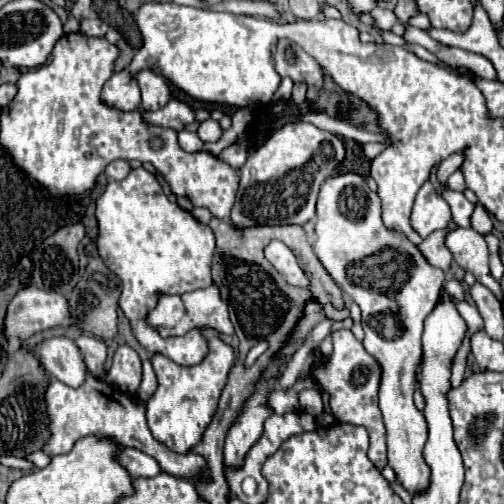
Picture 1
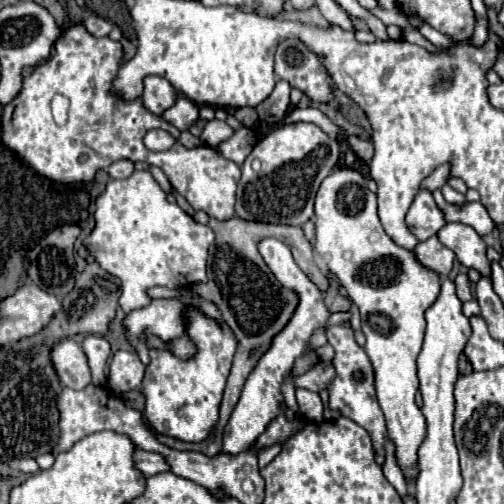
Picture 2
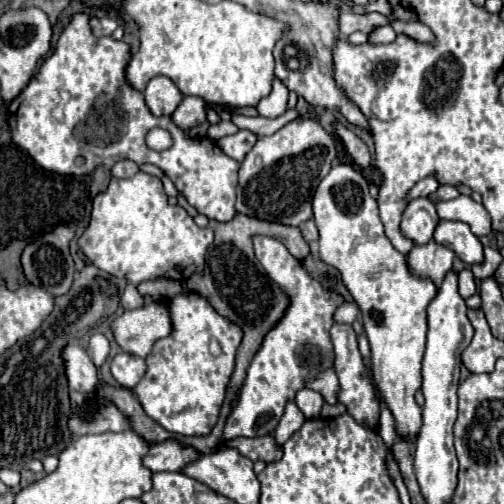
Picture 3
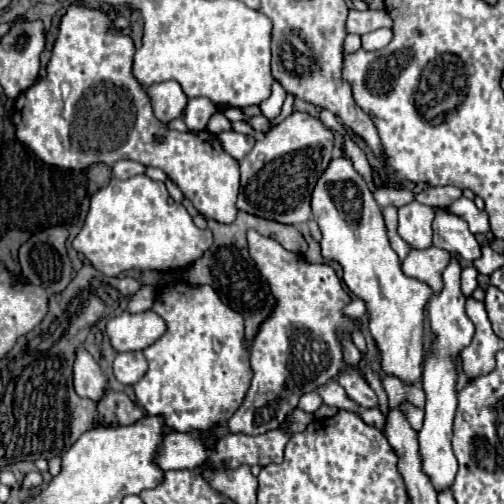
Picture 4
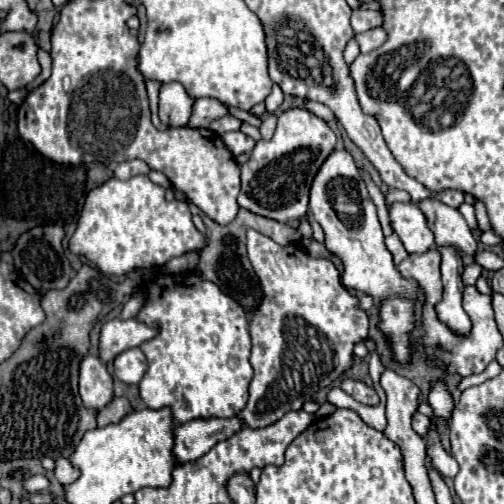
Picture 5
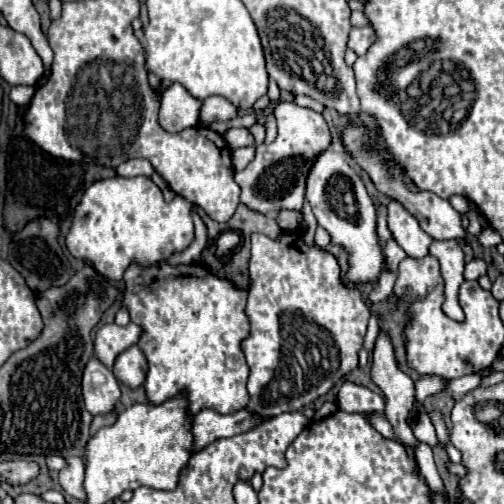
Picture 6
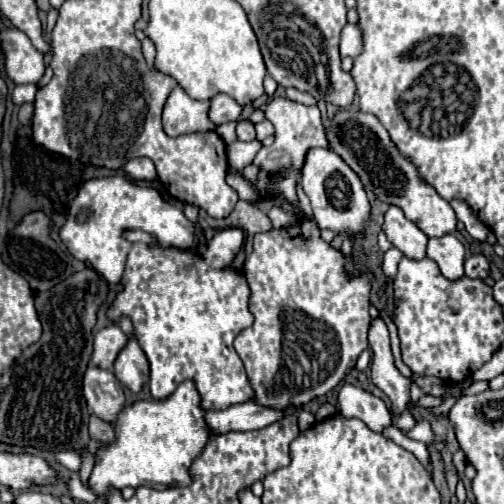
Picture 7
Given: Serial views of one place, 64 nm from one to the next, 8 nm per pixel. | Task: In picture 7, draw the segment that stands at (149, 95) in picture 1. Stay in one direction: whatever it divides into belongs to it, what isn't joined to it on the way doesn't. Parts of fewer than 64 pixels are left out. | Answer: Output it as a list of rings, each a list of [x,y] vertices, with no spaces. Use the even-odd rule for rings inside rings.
[[[176,86],[162,112],[162,126],[168,136],[180,136],[180,134],[192,134],[192,132],[208,132],[216,126],[208,118],[208,106],[210,102],[204,100],[192,100],[180,86]]]

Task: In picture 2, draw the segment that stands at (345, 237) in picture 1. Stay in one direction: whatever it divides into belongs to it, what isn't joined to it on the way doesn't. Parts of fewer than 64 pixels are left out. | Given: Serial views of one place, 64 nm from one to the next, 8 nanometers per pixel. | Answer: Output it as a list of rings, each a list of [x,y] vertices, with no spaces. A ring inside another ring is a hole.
[[[340,168],[334,170],[316,194],[316,252],[326,262],[328,270],[338,278],[340,286],[346,288],[352,302],[360,308],[362,314],[362,332],[366,336],[366,354],[374,364],[376,372],[376,392],[380,408],[386,416],[388,440],[396,446],[396,462],[402,468],[406,480],[416,480],[416,452],[426,436],[426,420],[422,410],[414,402],[414,394],[418,392],[418,376],[416,376],[416,360],[424,340],[424,314],[436,302],[440,292],[440,274],[424,268],[412,250],[400,248],[382,228],[376,208],[376,194],[368,190],[366,180],[360,172]],[[392,256],[398,264],[370,264],[380,258]]]

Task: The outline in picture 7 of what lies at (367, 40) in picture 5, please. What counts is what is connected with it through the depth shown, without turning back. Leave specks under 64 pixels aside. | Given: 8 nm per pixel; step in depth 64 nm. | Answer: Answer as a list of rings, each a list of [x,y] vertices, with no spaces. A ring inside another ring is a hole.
[[[348,24],[342,30],[342,40],[340,40],[340,54],[342,56],[358,56],[362,52],[362,32],[358,26]]]

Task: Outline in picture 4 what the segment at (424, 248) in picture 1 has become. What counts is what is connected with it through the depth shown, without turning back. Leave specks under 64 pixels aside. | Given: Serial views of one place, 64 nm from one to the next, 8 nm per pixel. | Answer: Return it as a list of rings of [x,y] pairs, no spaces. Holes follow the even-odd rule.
[[[430,246],[426,250],[412,250],[402,262],[402,270],[406,276],[426,282],[434,292],[440,292],[442,272],[450,264],[452,254],[448,250]]]

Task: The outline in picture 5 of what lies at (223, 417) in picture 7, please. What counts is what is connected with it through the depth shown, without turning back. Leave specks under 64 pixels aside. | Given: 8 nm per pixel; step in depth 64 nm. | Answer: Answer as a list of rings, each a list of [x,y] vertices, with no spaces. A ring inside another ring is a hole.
[[[210,418],[210,420],[190,420],[182,426],[172,430],[174,448],[172,456],[176,464],[196,462],[200,456],[208,454],[210,448],[220,442],[228,440],[234,432],[238,432],[244,424],[238,418]]]

